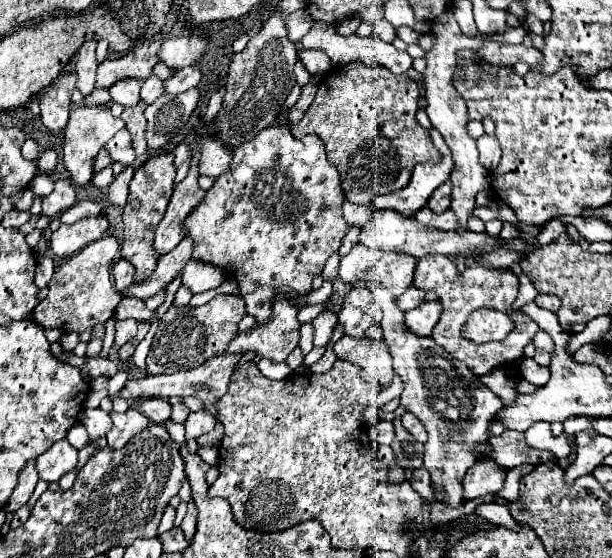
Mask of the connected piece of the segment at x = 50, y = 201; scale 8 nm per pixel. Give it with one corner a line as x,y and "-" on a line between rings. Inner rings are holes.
57,180
55,190
43,198
43,216
55,218
77,202
75,188
67,180

